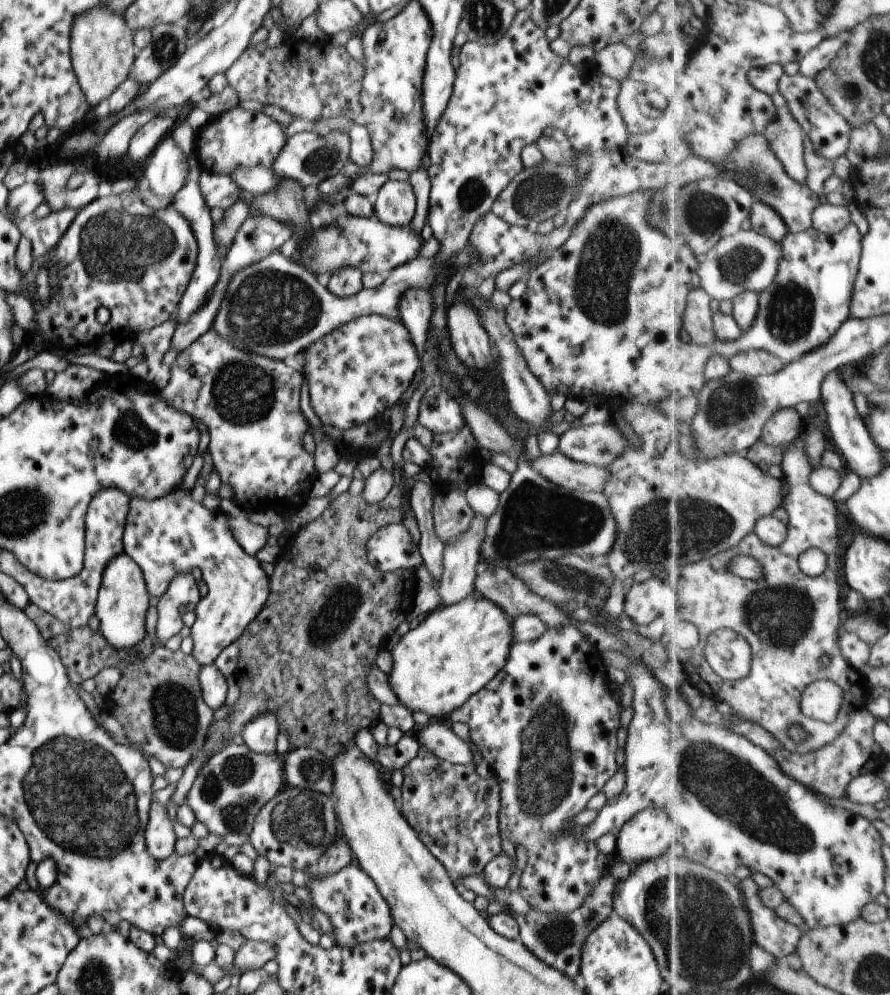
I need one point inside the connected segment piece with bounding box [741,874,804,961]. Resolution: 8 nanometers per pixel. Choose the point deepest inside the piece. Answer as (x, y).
(777, 936)

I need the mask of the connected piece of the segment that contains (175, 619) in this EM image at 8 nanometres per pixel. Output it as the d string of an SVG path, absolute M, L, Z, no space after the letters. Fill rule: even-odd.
M183 573L172 578L166 591L158 599L155 634L163 644L168 638L181 630L179 606L188 602L196 604L200 596L193 577L189 573Z

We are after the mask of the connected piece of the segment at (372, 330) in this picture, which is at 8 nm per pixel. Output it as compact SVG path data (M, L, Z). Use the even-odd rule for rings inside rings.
M381 314L347 321L304 351L301 374L307 375L311 408L323 426L331 425L339 431L387 415L420 368L408 328L399 319Z

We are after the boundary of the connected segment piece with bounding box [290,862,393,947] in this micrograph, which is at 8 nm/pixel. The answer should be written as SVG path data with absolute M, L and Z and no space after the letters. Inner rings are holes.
M355 862L349 863L324 879L317 879L314 874L315 866L313 865L292 871L290 882L293 886L304 887L308 892L311 892L315 906L329 919L335 945L352 947L364 942L388 939L393 926L389 907L373 881ZM306 873L310 875L309 881L305 879Z

